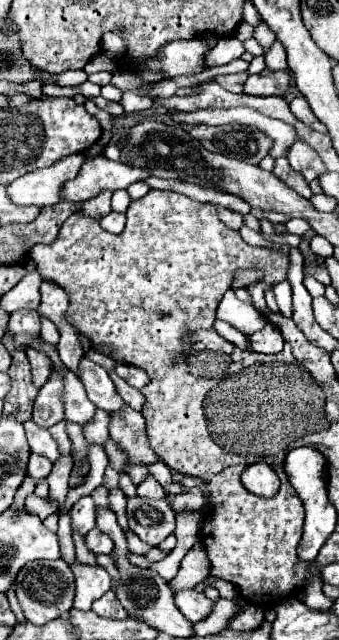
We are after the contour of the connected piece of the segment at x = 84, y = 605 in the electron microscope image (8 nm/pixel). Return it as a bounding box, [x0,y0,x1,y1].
[71,562,111,610]

